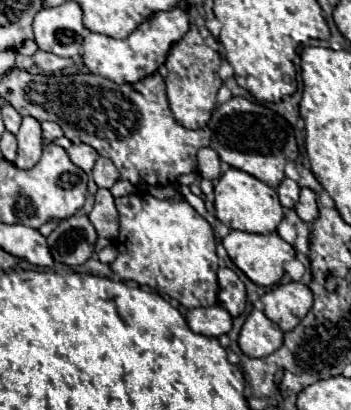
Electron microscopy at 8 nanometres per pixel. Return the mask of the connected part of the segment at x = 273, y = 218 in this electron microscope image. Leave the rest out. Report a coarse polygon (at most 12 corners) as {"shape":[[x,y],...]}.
{"shape":[[229,168],[215,182],[215,216],[269,234],[283,220],[277,192]]}

